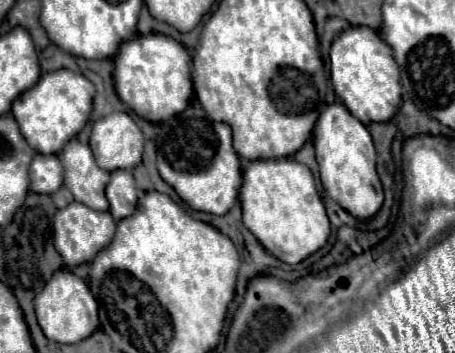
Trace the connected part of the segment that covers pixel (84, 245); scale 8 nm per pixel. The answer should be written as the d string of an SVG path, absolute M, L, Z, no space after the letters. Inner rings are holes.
M76 201L64 209L58 209L54 215L54 247L68 267L92 261L98 251L110 245L114 231L116 231L116 221L110 217L110 213L94 211Z

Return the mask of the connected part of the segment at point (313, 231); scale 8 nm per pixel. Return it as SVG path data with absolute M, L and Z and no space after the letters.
M292 156L252 161L242 175L240 205L244 225L266 251L284 263L300 263L318 251L330 235L330 221L318 195L314 177L306 165L298 163Z

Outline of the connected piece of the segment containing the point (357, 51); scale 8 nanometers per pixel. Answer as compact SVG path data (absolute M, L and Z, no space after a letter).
M350 27L342 31L330 47L330 79L336 95L364 125L374 121L390 121L400 107L402 87L400 69L392 57L390 45L386 45L370 27Z

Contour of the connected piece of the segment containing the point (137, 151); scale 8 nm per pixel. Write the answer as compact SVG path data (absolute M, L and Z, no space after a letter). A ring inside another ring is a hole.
M116 111L92 125L90 149L106 171L134 169L142 161L144 137L128 113Z

